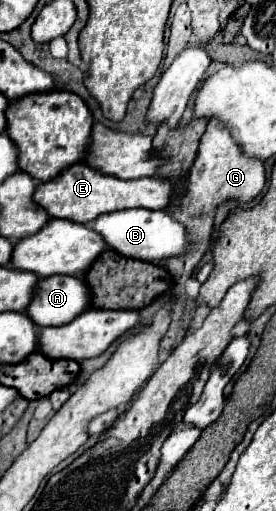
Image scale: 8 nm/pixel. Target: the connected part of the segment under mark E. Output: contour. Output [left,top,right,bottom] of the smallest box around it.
[34,162,174,224]

